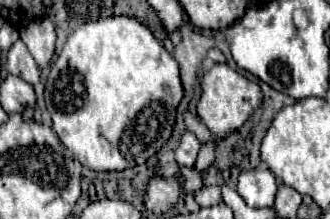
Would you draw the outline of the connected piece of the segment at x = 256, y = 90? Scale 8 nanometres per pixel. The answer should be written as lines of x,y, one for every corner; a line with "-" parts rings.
217,63
211,67
211,71
207,71
201,79
201,99
197,105
199,117
203,119
203,123
211,129
211,133
221,139
227,133
237,131
247,119
249,115
255,111
257,105
261,105
263,101
263,91
255,81
249,81
245,75
237,73
235,69
231,69
227,63

